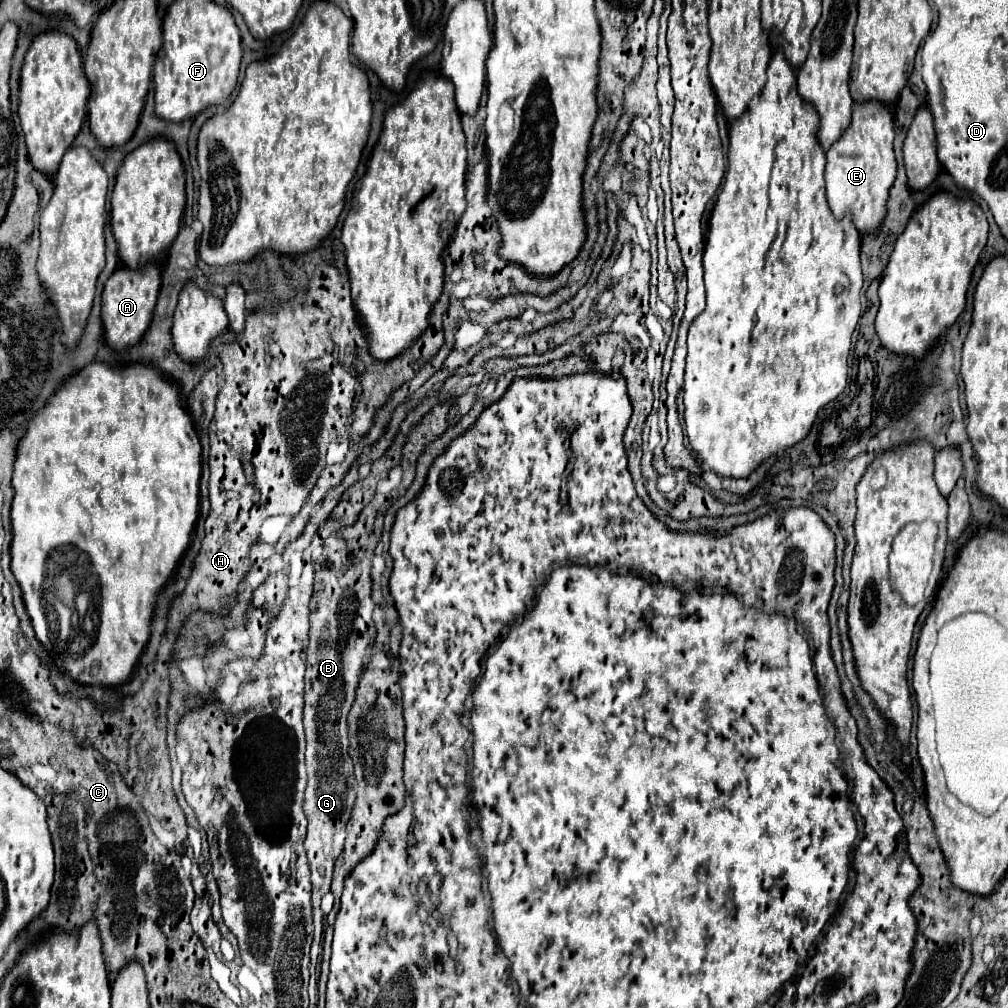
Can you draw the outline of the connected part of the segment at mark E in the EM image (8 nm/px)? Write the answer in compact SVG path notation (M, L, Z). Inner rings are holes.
M870 101L866 105L854 105L854 117L850 127L826 153L826 193L828 193L830 211L836 219L848 217L854 223L854 227L860 231L860 235L874 235L880 231L880 225L884 223L888 193L896 179L896 155L892 143L894 143L892 111L888 111L884 105L876 101Z

